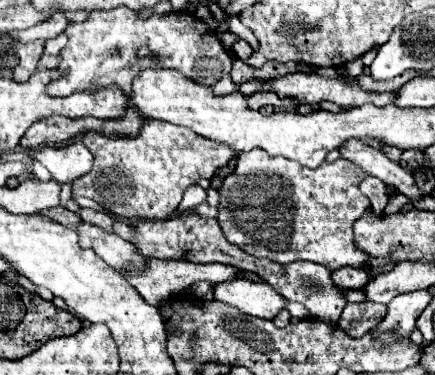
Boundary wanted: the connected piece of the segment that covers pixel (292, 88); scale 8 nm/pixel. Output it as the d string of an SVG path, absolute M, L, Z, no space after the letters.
M286 74L274 80L248 80L240 84L238 90L244 96L252 96L256 92L274 92L278 98L290 98L294 102L294 108L302 104L318 104L324 100L338 104L342 110L352 108L352 106L362 106L366 102L372 102L376 106L386 106L396 98L396 92L366 92L360 88L358 82L344 82L340 78L326 78L320 74Z

